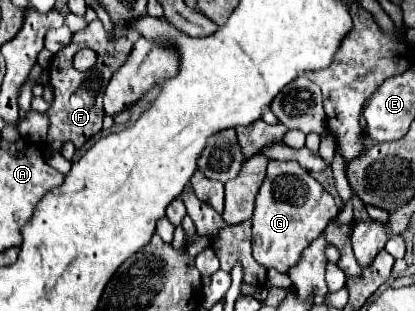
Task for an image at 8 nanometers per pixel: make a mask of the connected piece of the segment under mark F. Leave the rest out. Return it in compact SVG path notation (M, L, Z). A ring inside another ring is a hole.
M99 19L89 23L85 29L77 31L67 47L63 47L57 55L53 55L49 65L49 85L53 89L53 103L49 109L51 127L47 133L47 143L59 151L65 141L73 141L75 147L83 147L95 133L101 131L103 123L103 91L111 79L111 75L125 63L127 55L131 53L133 43L127 37L107 39L103 25ZM81 49L93 49L97 53L97 63L89 71L77 71L73 67L73 57Z

